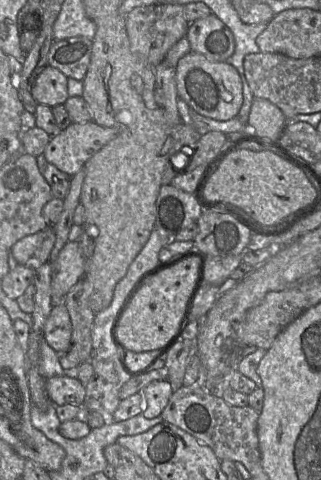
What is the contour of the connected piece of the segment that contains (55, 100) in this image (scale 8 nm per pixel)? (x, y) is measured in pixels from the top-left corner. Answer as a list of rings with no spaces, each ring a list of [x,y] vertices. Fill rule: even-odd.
[[[47,65],[37,76],[31,94],[38,104],[55,107],[64,105],[68,96],[68,77]]]

